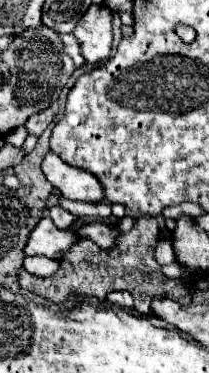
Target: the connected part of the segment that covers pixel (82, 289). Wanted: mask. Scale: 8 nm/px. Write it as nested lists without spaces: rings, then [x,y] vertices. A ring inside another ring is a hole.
[[[138,217],[134,219],[134,227],[128,233],[120,233],[114,247],[110,249],[98,247],[90,237],[82,237],[76,241],[76,245],[72,245],[72,249],[68,249],[60,261],[60,269],[52,277],[34,277],[28,271],[20,269],[18,283],[22,289],[42,295],[56,305],[62,305],[74,295],[94,297],[102,301],[112,291],[130,291],[134,297],[134,307],[138,307],[138,313],[144,317],[152,317],[150,301],[156,297],[170,297],[180,305],[190,305],[192,297],[188,289],[178,279],[168,279],[162,273],[162,265],[158,265],[154,257],[158,233],[160,229],[154,217]]]

